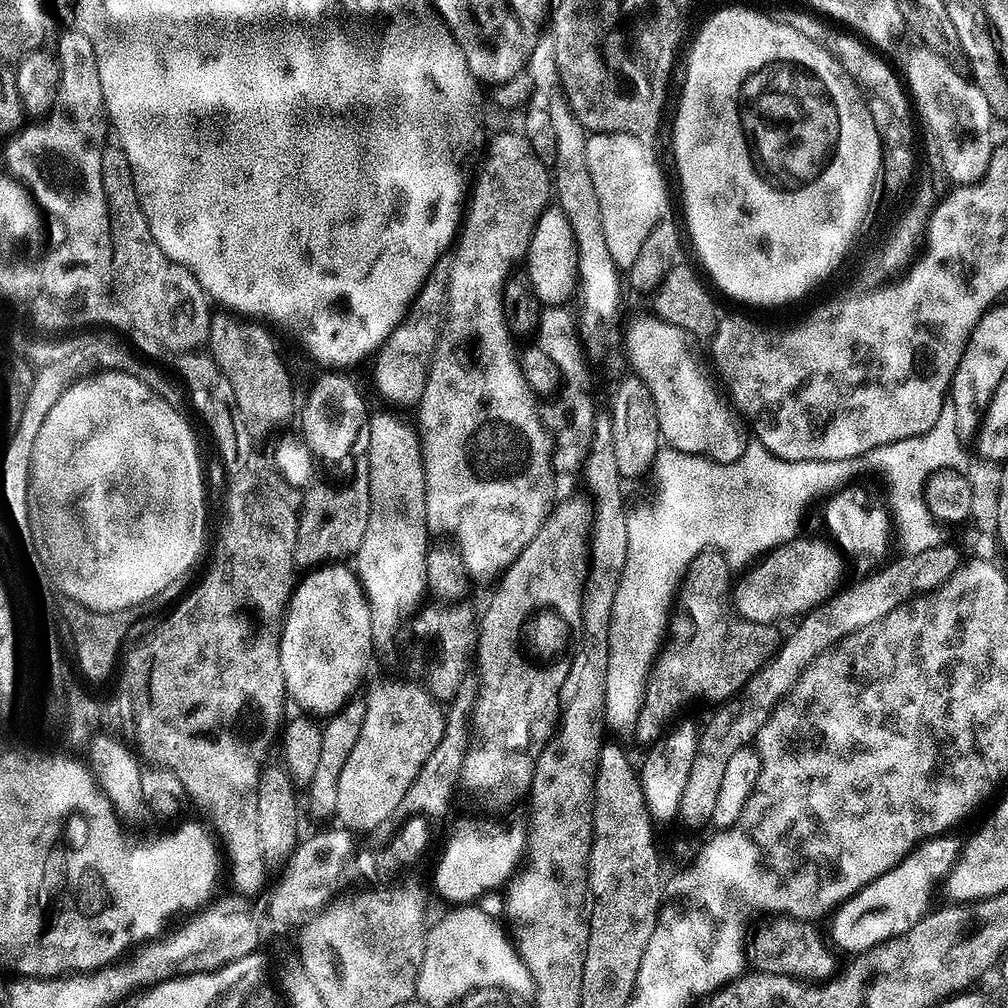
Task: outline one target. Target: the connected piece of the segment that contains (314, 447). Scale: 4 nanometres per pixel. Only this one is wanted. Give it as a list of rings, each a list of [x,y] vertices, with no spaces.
[[[328,370],[323,374],[325,376],[317,378],[312,393],[305,400],[303,397],[298,412],[302,443],[317,461],[325,460],[328,464],[348,460],[351,456],[367,457],[370,446],[370,407],[364,401],[359,386],[348,377],[351,375],[343,371]]]

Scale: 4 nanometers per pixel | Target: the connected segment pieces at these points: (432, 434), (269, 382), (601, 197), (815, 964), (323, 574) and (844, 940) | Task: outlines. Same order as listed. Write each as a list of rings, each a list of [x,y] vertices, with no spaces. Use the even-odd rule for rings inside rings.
[[[523,131],[500,132],[489,142],[488,153],[485,154],[484,161],[480,164],[480,173],[477,176],[475,173],[474,183],[470,188],[470,199],[467,201],[466,211],[462,216],[460,231],[450,252],[446,315],[440,330],[440,340],[436,343],[436,353],[433,354],[432,364],[428,367],[426,390],[422,390],[422,398],[418,405],[418,413],[420,412],[418,435],[420,453],[424,463],[424,477],[426,478],[426,522],[428,523],[428,530],[432,534],[441,532],[442,535],[449,536],[453,540],[449,541],[460,553],[469,576],[476,582],[492,579],[495,581],[503,576],[504,571],[518,558],[518,554],[522,554],[522,550],[526,550],[530,538],[534,538],[534,534],[538,534],[538,530],[544,525],[544,519],[548,517],[548,513],[554,507],[552,495],[556,492],[558,480],[552,471],[552,438],[542,422],[540,417],[541,405],[538,403],[536,393],[528,384],[524,368],[520,365],[518,348],[516,352],[515,346],[512,345],[514,337],[506,326],[506,318],[502,314],[502,290],[506,286],[509,276],[519,265],[516,263],[519,260],[521,263],[527,257],[530,238],[534,234],[534,226],[545,208],[549,207],[553,196],[554,189],[549,165],[543,164],[538,158],[538,154],[534,154],[534,149],[531,148],[528,139],[524,137]]]
[[[220,310],[212,317],[212,329],[208,335],[210,355],[232,387],[235,411],[241,412],[247,424],[257,433],[276,428],[291,416],[293,419],[298,408],[292,376],[276,349],[275,338],[267,330],[263,323]]]
[[[593,132],[586,142],[586,166],[590,166],[590,179],[594,182],[594,194],[602,214],[606,250],[610,250],[610,258],[614,258],[616,267],[621,270],[634,266],[642,242],[650,238],[650,230],[669,215],[668,184],[648,144],[651,143],[643,136],[621,132]]]
[[[772,918],[767,922],[769,924],[764,924],[757,932],[755,929],[751,933],[746,944],[746,960],[755,971],[789,976],[791,980],[799,982],[827,982],[837,975],[837,953],[825,937],[824,941],[816,933],[815,923],[787,918]]]
[[[340,562],[325,564],[313,568],[308,576],[297,583],[292,601],[288,603],[288,615],[284,617],[284,629],[280,639],[282,654],[282,674],[285,693],[297,704],[299,711],[316,718],[327,718],[339,708],[344,707],[365,683],[364,671],[368,668],[368,659],[373,659],[372,631],[370,630],[370,606],[364,597],[364,588],[360,577],[351,567]]]
[[[945,834],[934,840],[924,841],[913,848],[907,858],[898,862],[898,866],[886,870],[882,878],[874,878],[874,882],[870,882],[862,890],[858,890],[858,894],[854,894],[847,902],[841,904],[831,917],[831,943],[841,953],[844,951],[859,954],[868,951],[875,944],[881,944],[884,940],[910,931],[913,924],[927,911],[932,886],[947,875],[953,861],[956,860],[958,840],[956,844],[954,837],[955,835]]]

